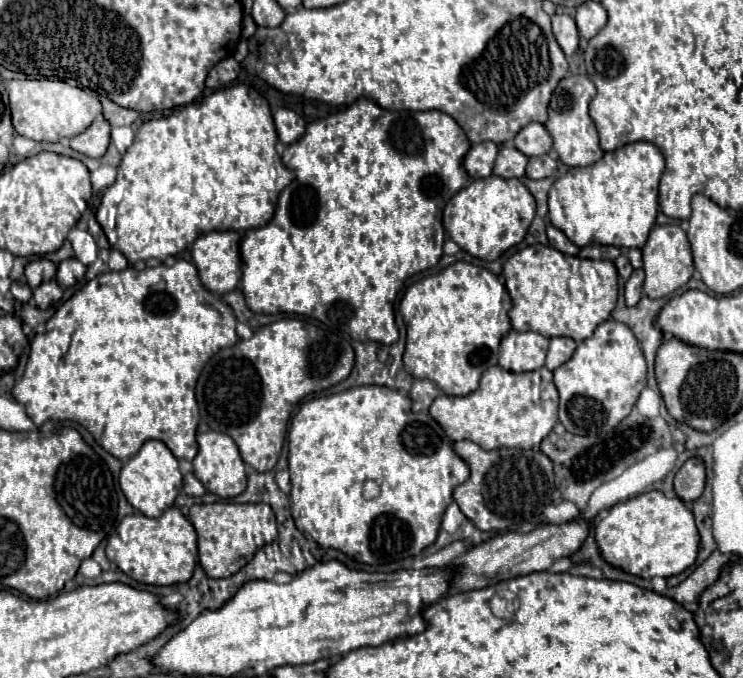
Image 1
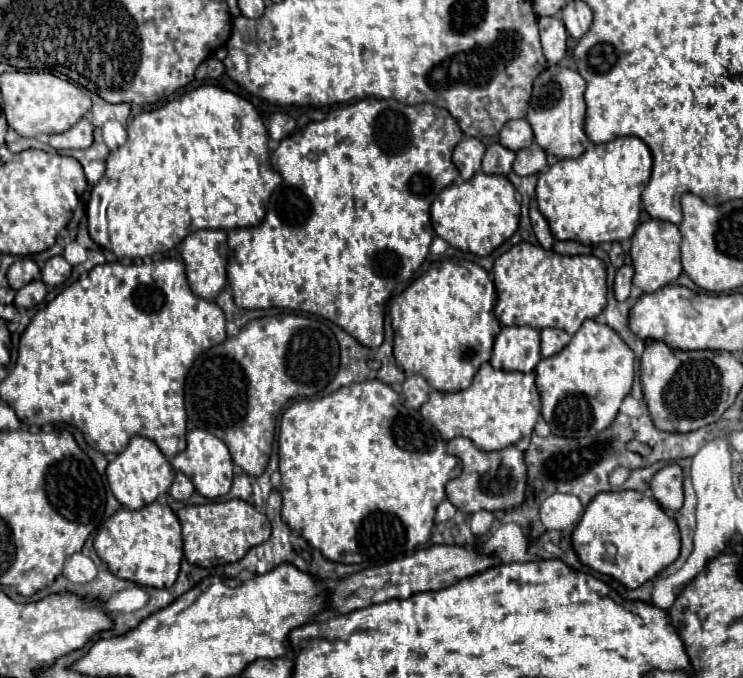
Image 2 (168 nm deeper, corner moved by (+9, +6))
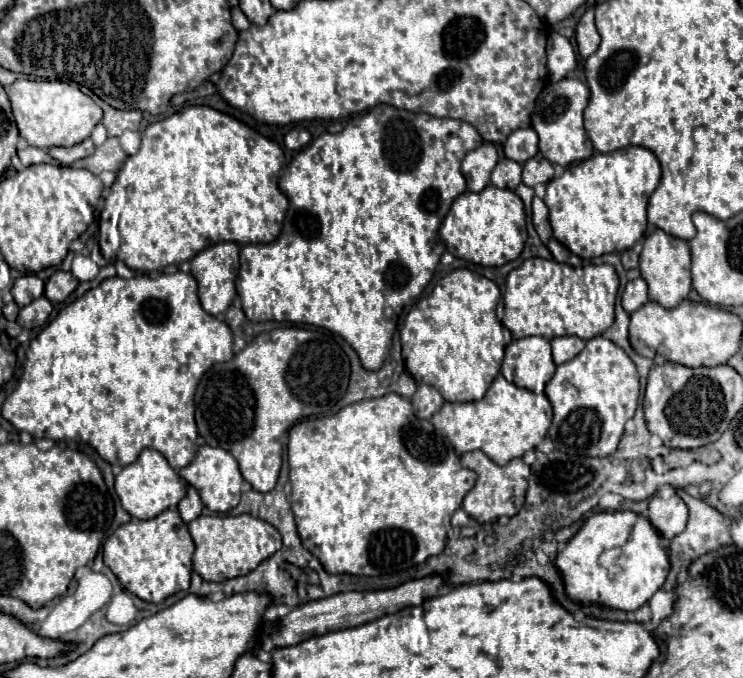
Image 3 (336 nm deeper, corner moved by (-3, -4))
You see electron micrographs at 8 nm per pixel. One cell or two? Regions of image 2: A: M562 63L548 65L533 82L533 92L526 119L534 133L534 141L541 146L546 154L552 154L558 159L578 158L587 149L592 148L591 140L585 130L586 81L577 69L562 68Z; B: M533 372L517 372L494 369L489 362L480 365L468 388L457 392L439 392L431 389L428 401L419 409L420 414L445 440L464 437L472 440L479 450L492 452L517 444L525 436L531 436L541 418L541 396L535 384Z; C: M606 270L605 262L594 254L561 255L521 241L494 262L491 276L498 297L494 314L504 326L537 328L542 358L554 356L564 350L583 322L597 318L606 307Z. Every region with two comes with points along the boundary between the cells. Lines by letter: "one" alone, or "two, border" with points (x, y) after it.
A: one
B: one
C: two, border (540, 331), (544, 327), (557, 327), (564, 329), (571, 335)

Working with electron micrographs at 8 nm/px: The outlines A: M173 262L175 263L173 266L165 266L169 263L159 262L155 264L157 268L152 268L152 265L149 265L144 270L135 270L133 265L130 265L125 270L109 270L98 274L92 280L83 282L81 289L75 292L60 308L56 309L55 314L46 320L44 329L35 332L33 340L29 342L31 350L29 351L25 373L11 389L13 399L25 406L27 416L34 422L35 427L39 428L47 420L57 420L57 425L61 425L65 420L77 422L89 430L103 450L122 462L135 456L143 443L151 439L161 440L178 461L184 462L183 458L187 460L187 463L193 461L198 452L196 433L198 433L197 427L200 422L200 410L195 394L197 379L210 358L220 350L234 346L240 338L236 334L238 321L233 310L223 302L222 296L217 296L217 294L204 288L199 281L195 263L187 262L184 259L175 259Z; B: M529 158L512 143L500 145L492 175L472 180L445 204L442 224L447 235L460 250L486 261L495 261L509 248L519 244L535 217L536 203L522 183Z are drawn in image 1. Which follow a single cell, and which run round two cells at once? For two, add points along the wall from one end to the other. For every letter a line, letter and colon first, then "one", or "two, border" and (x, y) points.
A: one
B: two, border (492, 175), (505, 178), (519, 177), (521, 179)

